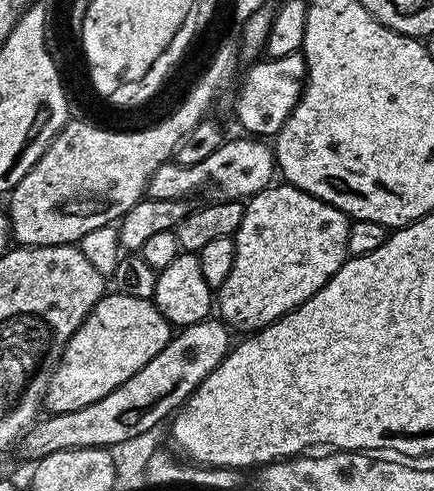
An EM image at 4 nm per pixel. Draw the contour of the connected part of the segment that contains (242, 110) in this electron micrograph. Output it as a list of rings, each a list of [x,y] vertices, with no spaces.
[[[301,53],[279,59],[266,57],[263,60],[263,63],[254,61],[246,67],[248,69],[242,79],[242,88],[238,91],[238,100],[234,103],[238,123],[250,137],[277,136],[284,121],[293,113],[306,85],[306,59]]]

